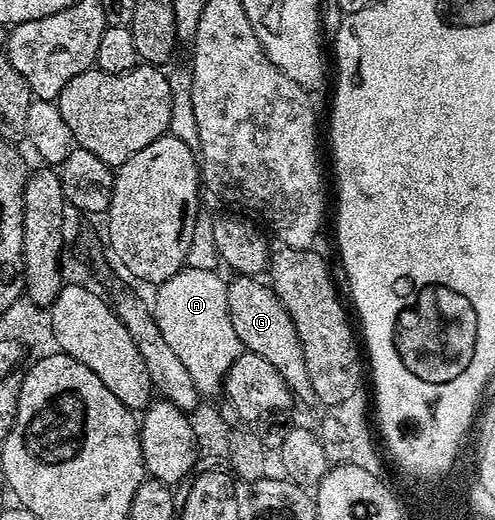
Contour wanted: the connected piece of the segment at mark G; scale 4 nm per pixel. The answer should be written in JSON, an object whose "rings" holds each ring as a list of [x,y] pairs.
{"rings":[[[240,273],[228,279],[227,308],[231,325],[235,327],[235,336],[239,336],[242,347],[248,353],[263,356],[267,364],[273,365],[275,372],[283,376],[298,403],[316,403],[317,396],[315,388],[311,388],[311,376],[307,374],[307,360],[301,347],[299,332],[295,332],[295,324],[287,308],[283,308],[272,285],[268,281],[260,282],[261,280],[260,277]]]}

